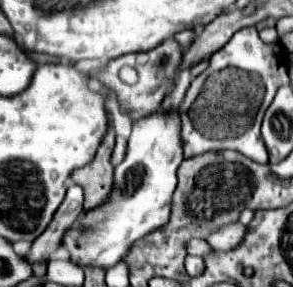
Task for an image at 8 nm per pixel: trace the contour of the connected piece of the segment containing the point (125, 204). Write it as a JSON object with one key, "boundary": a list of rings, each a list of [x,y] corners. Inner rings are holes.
{"boundary":[[[179,110],[173,112],[153,112],[149,116],[133,120],[133,130],[127,144],[125,160],[115,168],[115,186],[105,204],[99,208],[87,212],[81,220],[81,236],[75,240],[71,236],[65,236],[63,244],[71,254],[71,260],[81,266],[99,266],[99,268],[111,268],[115,266],[123,254],[131,248],[131,244],[145,234],[153,232],[155,228],[161,228],[167,224],[167,218],[171,214],[171,196],[177,186],[177,168],[183,162],[183,144],[181,144],[181,118]]]}

